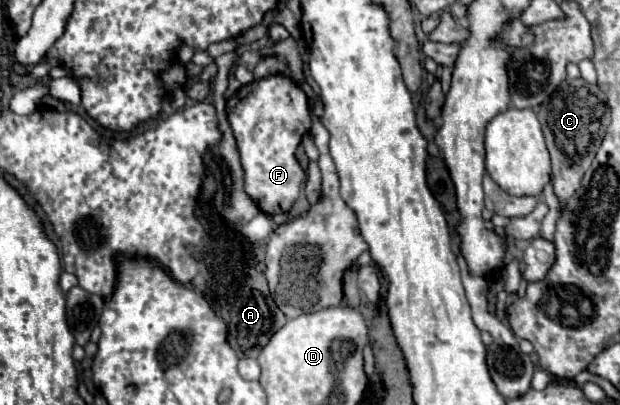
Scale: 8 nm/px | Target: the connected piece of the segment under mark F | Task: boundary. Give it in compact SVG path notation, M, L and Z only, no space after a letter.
M272 74L242 86L228 102L226 116L236 138L236 146L244 168L244 190L270 216L290 212L306 180L294 152L304 132L312 126L308 98L304 90L288 76Z

